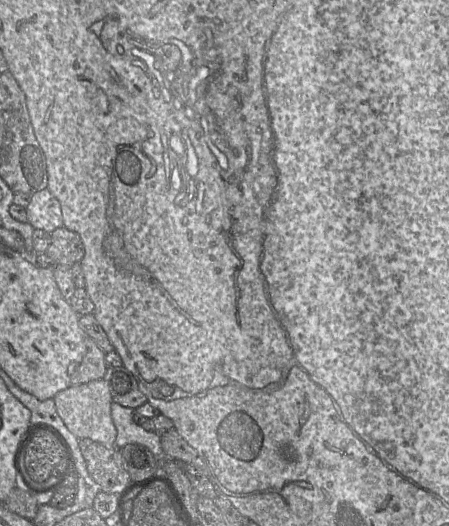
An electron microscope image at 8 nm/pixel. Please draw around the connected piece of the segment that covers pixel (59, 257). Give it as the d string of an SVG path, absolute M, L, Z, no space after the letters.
M62 226L50 233L51 242L46 254L57 264L72 266L84 256L84 245L80 235Z

